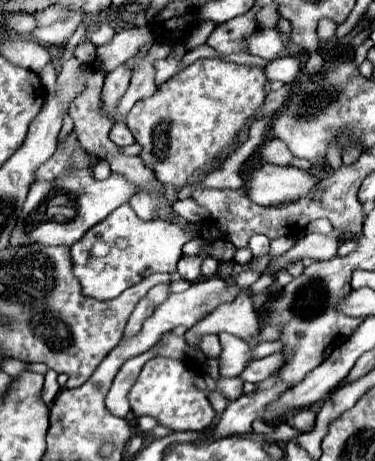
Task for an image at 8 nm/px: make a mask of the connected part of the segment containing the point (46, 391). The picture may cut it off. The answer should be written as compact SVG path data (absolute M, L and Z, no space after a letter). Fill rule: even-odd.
M49 370L49 372L45 374L45 384L43 384L43 394L41 394L43 402L45 402L45 404L51 404L51 402L53 402L53 398L57 396L57 392L59 392L57 374L55 374L53 370Z

